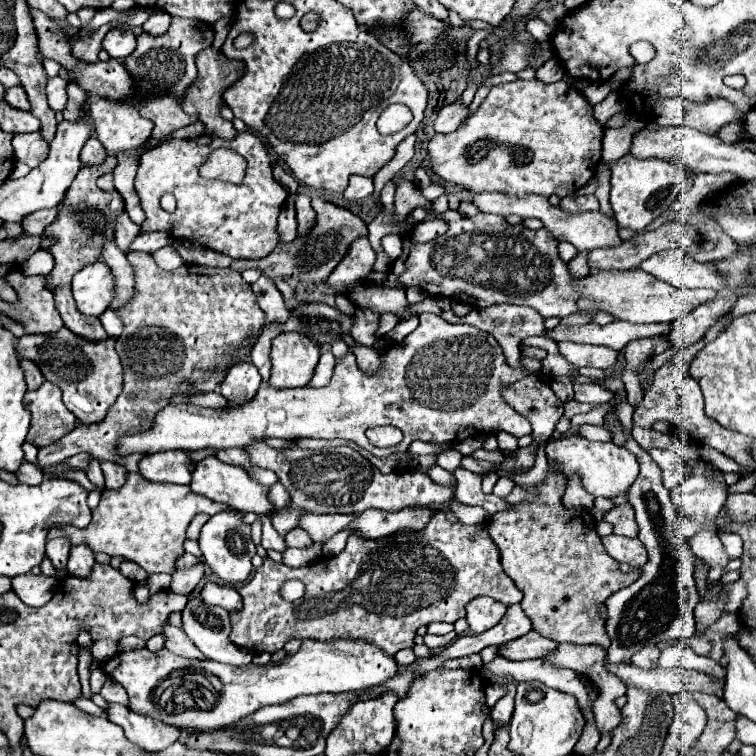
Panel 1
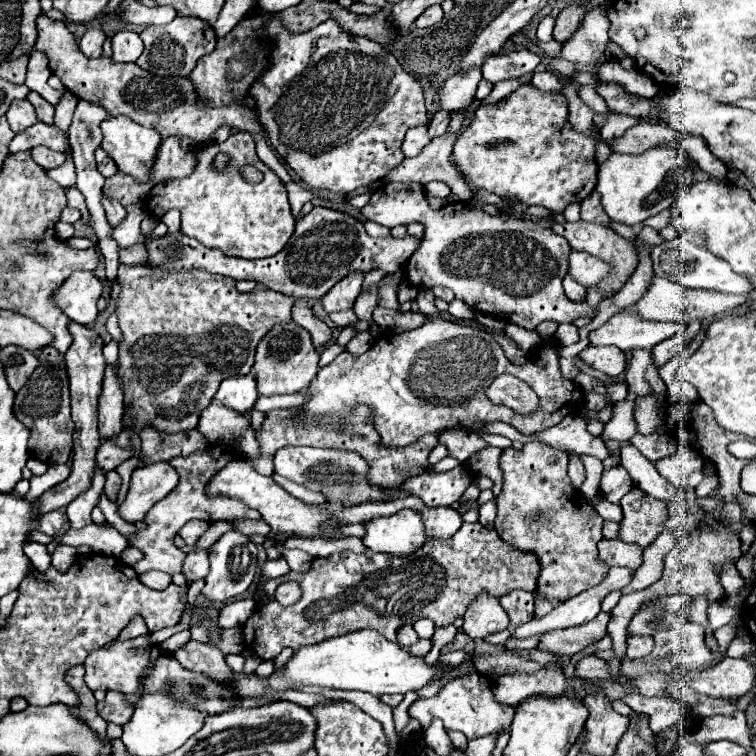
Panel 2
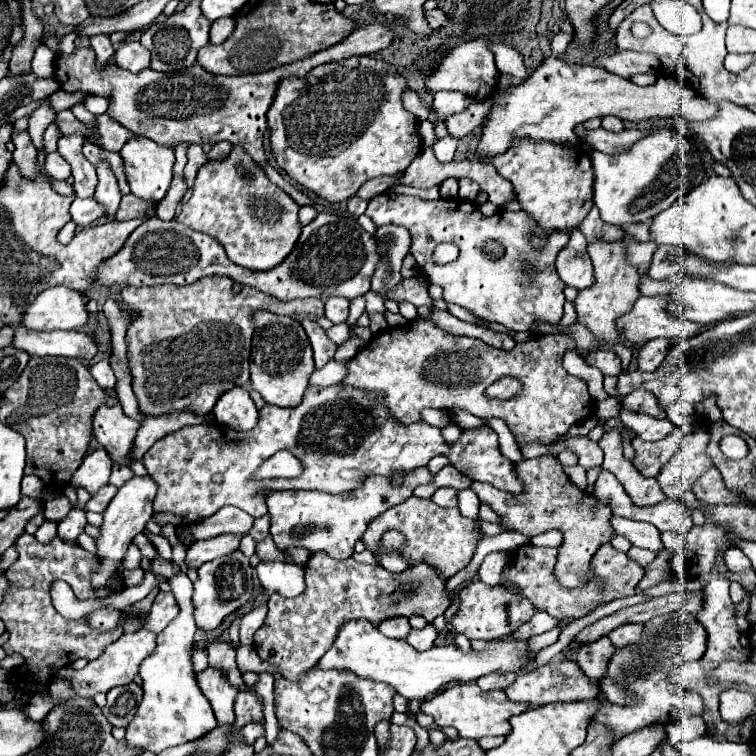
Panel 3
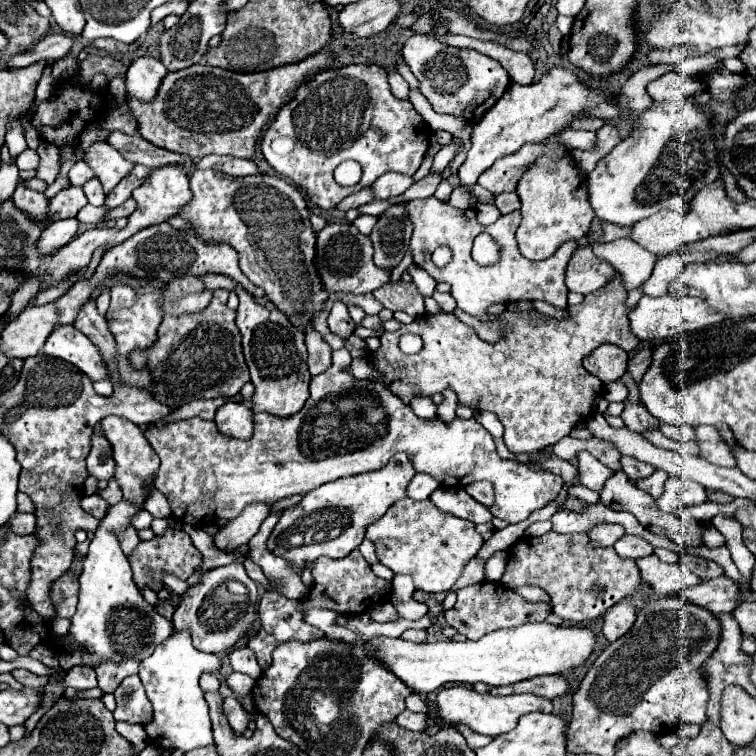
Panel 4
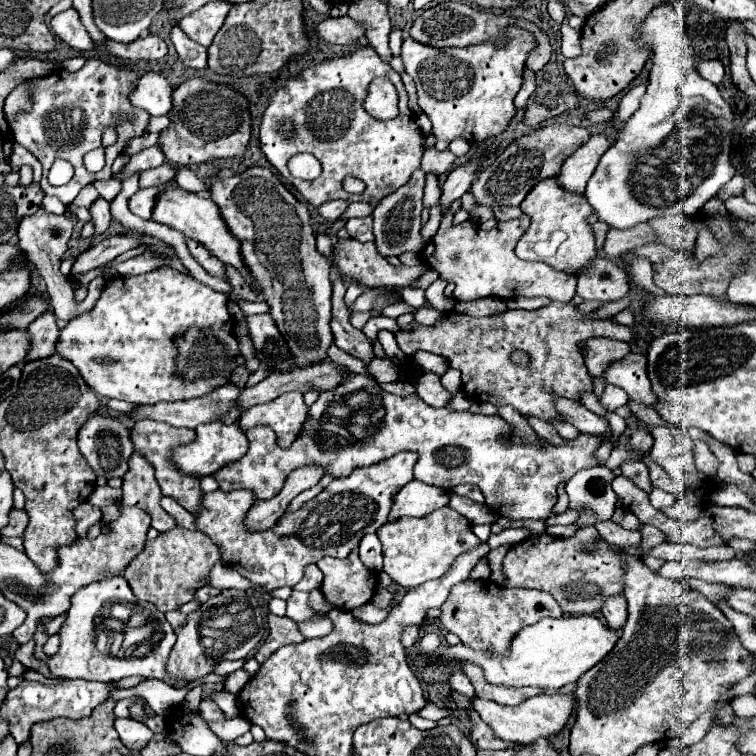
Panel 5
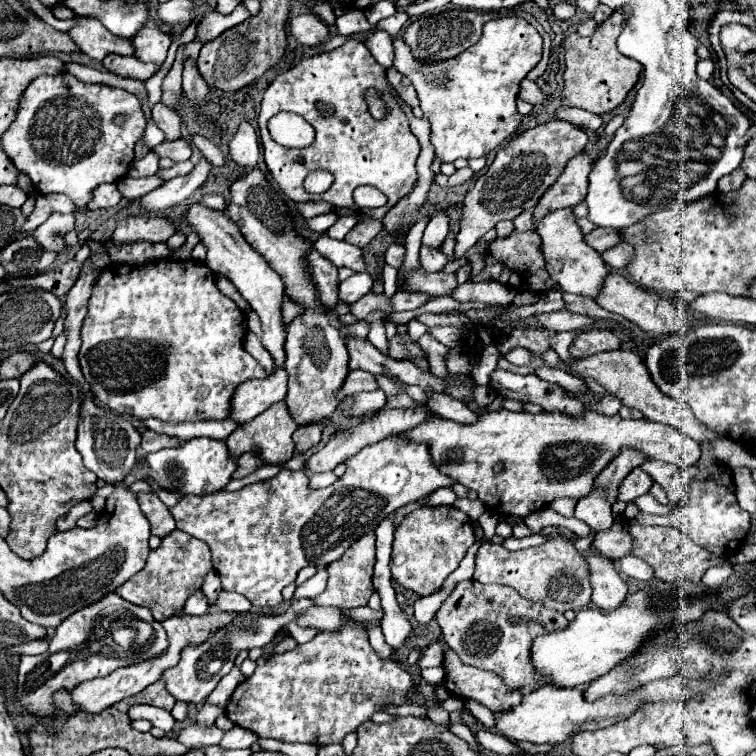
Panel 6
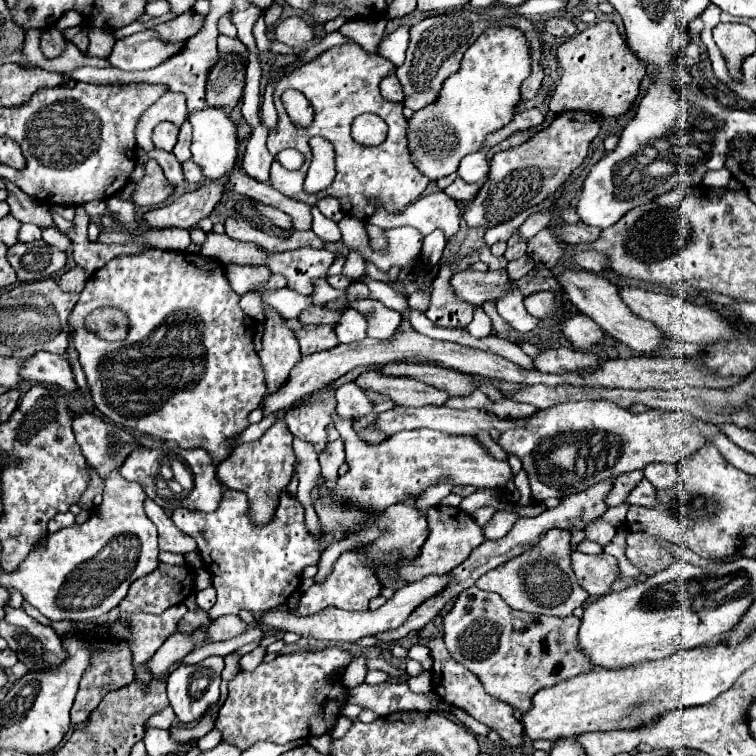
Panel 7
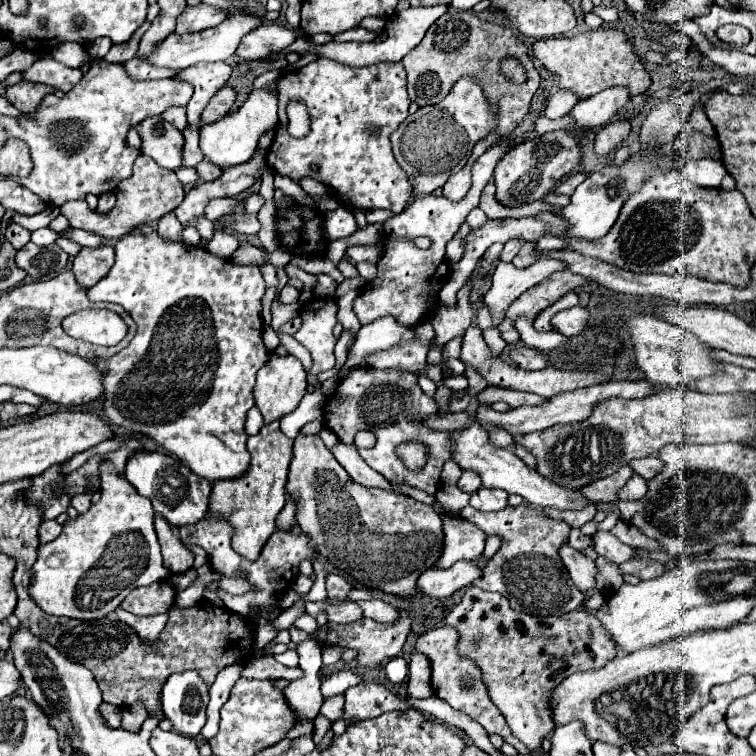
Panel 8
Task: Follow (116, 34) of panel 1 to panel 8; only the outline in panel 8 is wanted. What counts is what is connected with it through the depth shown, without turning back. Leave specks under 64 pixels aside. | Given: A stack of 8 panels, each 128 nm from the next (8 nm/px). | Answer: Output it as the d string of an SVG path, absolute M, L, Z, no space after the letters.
M148 116L136 130L142 138L140 152L144 156L150 156L168 172L182 168L184 136L174 124L166 122L162 116Z

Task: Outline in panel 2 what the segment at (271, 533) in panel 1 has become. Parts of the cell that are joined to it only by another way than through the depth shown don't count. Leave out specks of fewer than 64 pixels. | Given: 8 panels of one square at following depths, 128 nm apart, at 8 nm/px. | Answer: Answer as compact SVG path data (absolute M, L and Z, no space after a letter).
M210 444L206 450L198 450L186 458L172 458L170 464L178 469L179 482L178 488L172 490L164 500L156 502L152 506L152 510L146 514L146 530L138 530L138 534L134 538L128 540L130 546L136 546L140 550L144 550L144 558L136 564L136 572L142 574L142 572L148 572L148 570L160 570L160 572L166 572L170 576L182 572L182 562L184 562L184 556L170 556L170 548L178 550L174 546L174 536L178 534L178 530L194 520L194 518L200 518L208 522L226 521L230 518L252 518L256 520L258 518L258 512L248 508L246 504L240 504L240 500L230 500L226 496L208 496L206 494L206 486L208 486L208 480L212 480L212 476L224 468L226 462L226 454L228 454L228 462L232 460L240 460L240 454L230 448L230 446L222 446L222 444Z

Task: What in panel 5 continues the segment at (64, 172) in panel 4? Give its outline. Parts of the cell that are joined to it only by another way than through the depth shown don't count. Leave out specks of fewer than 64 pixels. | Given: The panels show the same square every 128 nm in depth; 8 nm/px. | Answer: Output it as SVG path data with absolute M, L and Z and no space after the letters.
M44 196L40 208L48 214L66 214L66 206L56 196Z

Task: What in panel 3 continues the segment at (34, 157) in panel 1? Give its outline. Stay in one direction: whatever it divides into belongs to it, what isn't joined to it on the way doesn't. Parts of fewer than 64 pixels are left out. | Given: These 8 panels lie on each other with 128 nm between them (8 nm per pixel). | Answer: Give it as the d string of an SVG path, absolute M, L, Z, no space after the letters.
M52 152L46 156L44 160L44 170L50 178L54 180L68 180L72 176L72 168L70 164L58 154L58 152Z

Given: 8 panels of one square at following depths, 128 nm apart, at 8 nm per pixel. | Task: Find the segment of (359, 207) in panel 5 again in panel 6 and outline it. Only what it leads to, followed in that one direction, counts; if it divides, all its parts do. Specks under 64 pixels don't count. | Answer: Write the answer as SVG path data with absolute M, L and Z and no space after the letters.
M329 212L316 216L308 220L308 228L318 233L324 233L336 222L338 217L336 212Z

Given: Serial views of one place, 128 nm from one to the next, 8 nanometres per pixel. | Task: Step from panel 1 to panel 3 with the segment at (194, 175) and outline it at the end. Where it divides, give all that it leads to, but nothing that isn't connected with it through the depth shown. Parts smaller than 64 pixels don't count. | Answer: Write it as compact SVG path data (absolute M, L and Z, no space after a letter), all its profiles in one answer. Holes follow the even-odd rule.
M238 146L228 158L206 162L198 170L192 196L182 206L176 220L196 232L216 238L234 264L252 272L264 272L276 268L276 264L280 264L280 260L284 260L284 256L288 256L296 246L302 232L298 208L300 206L282 188L270 182L258 164L254 164L254 160L250 160ZM238 166L246 168L252 176L250 182L242 178Z

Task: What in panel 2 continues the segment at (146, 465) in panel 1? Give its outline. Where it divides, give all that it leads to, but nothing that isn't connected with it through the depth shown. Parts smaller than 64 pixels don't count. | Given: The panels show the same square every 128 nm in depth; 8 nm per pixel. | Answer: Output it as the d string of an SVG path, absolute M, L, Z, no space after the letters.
M156 462L136 468L130 478L130 488L118 504L118 514L128 524L142 522L146 512L178 484L178 474L168 462Z

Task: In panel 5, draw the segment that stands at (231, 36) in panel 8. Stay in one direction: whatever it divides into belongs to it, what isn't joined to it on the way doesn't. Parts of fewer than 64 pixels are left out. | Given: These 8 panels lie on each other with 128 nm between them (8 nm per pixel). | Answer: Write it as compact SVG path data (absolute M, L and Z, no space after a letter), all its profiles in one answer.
M70 8L70 10L66 10L66 12L58 14L58 16L54 16L50 24L52 24L54 32L56 32L68 46L72 46L72 48L76 48L76 50L82 50L82 52L94 50L94 42L92 42L92 38L88 36L86 28L82 26L80 16L78 16L78 12L76 12L74 8Z

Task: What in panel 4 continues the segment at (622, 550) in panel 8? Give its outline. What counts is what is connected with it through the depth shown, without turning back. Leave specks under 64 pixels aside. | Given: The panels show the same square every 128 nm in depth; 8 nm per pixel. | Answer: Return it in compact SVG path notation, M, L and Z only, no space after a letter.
M590 452L578 454L578 471L580 485L600 492L604 488L604 482L614 474L610 468L606 468L598 458L594 458Z

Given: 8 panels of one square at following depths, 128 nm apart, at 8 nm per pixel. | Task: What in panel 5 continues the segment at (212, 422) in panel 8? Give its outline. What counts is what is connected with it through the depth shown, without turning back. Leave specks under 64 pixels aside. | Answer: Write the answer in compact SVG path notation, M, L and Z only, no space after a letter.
M158 268L154 272L142 276L114 276L106 282L100 292L98 302L86 314L70 320L68 326L62 330L56 352L70 360L78 370L84 382L104 398L126 400L132 404L158 404L158 402L178 402L178 400L192 400L212 390L228 384L228 376L232 376L232 368L224 372L224 376L208 376L204 380L184 380L180 370L176 368L176 344L174 338L184 336L190 328L198 328L200 332L210 330L216 340L224 344L226 356L230 362L238 356L238 342L234 338L234 318L228 312L228 296L224 292L216 292L206 284L192 280L188 274L182 274L172 268Z

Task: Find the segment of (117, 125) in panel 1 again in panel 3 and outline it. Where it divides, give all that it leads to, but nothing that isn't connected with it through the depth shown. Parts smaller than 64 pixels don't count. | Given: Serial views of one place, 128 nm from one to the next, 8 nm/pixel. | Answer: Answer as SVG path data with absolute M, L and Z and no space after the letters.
M136 136L124 144L120 154L126 162L126 174L128 174L128 184L130 184L132 194L138 196L140 200L146 200L156 206L166 196L170 182L174 178L174 162L176 162L174 150L158 146L152 140L146 140L142 136Z

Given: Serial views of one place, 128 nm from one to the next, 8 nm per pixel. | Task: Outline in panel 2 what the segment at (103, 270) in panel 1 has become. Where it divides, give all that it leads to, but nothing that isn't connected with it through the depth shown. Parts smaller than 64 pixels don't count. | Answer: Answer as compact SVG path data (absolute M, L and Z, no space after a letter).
M72 272L60 288L52 294L54 306L60 308L70 320L90 324L96 320L96 302L102 296L104 284L92 272Z

